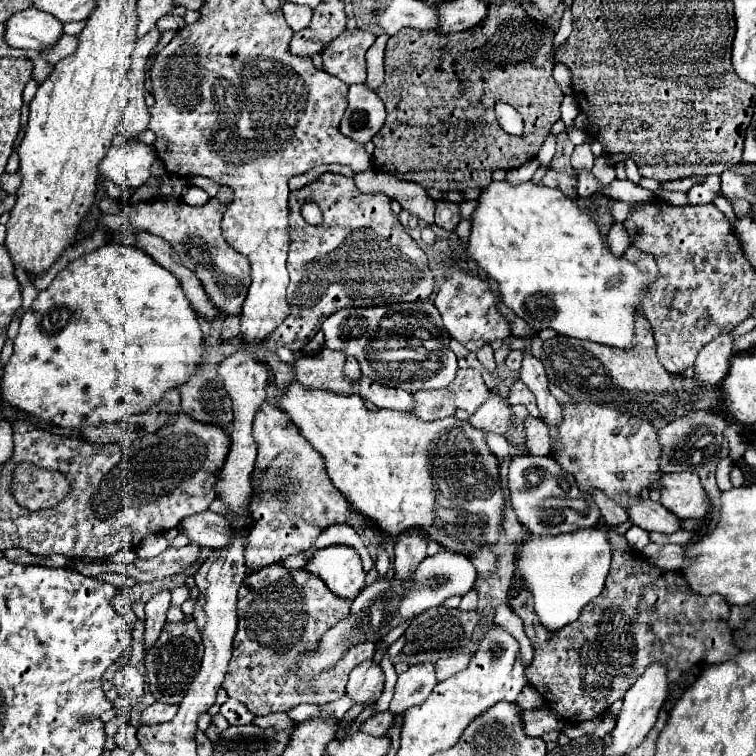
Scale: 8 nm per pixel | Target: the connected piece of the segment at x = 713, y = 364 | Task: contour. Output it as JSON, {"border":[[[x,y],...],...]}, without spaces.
{"border":[[[729,334],[719,336],[717,340],[711,340],[697,356],[693,366],[695,380],[705,384],[705,388],[713,388],[725,378],[729,370],[729,360],[733,356],[731,344],[733,344],[733,338]]]}

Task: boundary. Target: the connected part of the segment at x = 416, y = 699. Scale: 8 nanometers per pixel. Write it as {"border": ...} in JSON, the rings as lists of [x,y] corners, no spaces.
{"border":[[[431,662],[409,666],[409,670],[399,676],[393,688],[393,700],[389,704],[389,712],[399,714],[411,708],[413,704],[421,704],[435,688],[435,684],[437,684],[437,678]]]}

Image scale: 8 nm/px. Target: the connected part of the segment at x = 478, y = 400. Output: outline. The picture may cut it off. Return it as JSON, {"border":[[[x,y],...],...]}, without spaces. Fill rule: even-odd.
{"border":[[[465,368],[459,370],[449,388],[443,390],[423,390],[415,392],[417,416],[421,420],[437,420],[453,416],[455,410],[465,410],[473,414],[491,396],[479,370]]]}

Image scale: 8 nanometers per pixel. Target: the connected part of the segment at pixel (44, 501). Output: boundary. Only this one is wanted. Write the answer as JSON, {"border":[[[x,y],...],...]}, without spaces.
{"border":[[[21,462],[13,470],[11,494],[23,508],[31,512],[57,506],[71,492],[67,474],[59,470],[39,468],[29,462]]]}

